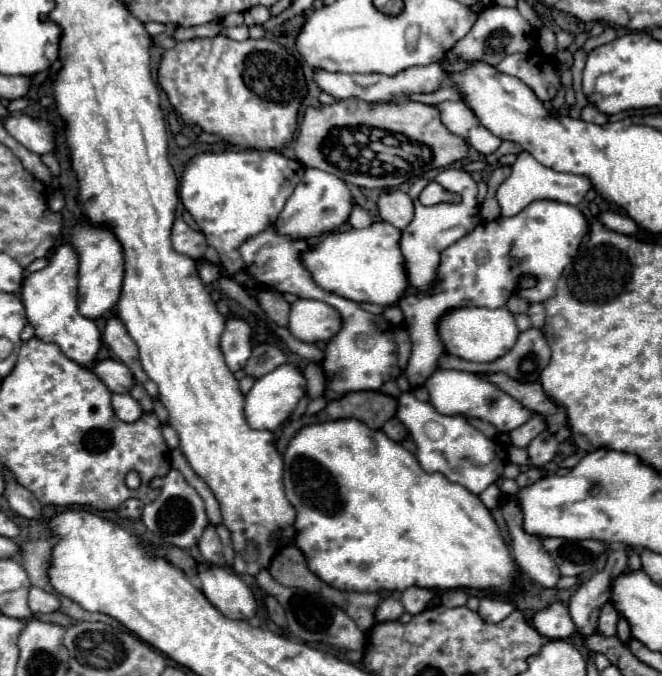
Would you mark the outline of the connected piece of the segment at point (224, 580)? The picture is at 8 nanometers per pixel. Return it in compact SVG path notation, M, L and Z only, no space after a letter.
M210 567L198 573L204 595L228 619L248 621L256 615L256 599L250 587L232 571Z

